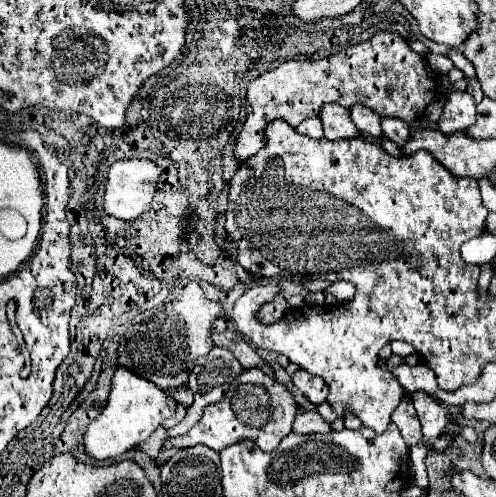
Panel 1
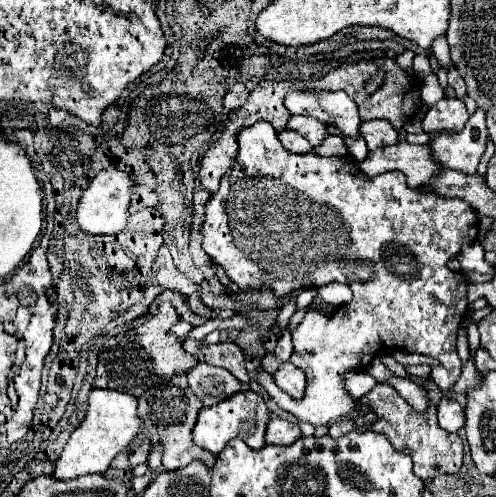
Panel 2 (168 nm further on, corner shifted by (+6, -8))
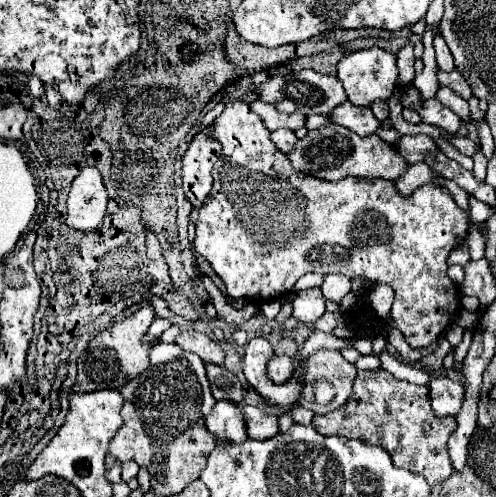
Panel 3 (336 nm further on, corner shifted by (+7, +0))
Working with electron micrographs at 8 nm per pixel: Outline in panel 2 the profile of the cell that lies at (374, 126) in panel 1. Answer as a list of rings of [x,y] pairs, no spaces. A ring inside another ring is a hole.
[[[289,92],[285,106],[293,114],[305,114],[333,124],[353,140],[361,138],[357,104],[345,92]]]

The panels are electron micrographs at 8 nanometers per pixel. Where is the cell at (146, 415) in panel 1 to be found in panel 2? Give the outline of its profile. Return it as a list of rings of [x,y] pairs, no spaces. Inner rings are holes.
[[[93,388],[89,396],[89,412],[79,428],[71,434],[67,446],[63,448],[53,478],[57,480],[73,480],[85,474],[103,474],[111,460],[123,452],[129,442],[139,436],[143,430],[143,420],[137,416],[137,398],[133,394]]]

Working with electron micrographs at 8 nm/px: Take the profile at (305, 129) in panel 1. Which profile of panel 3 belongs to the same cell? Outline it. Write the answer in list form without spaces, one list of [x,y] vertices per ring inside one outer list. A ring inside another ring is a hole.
[[[278,128],[278,130],[274,130],[274,132],[270,134],[270,140],[276,144],[276,148],[278,148],[280,152],[288,154],[288,152],[292,150],[292,144],[296,142],[296,136],[294,136],[294,132],[288,130],[288,128]]]

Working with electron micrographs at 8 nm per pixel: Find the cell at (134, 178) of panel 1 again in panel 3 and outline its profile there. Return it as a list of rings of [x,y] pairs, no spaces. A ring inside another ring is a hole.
[[[94,166],[82,168],[82,172],[74,178],[68,194],[66,224],[80,232],[96,230],[106,216],[106,204],[108,198],[100,170]]]

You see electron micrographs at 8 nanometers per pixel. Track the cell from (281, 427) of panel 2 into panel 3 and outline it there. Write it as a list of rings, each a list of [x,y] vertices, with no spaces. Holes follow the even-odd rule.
[[[242,406],[248,438],[254,440],[268,440],[278,434],[278,422],[276,416],[256,408],[256,406]]]

